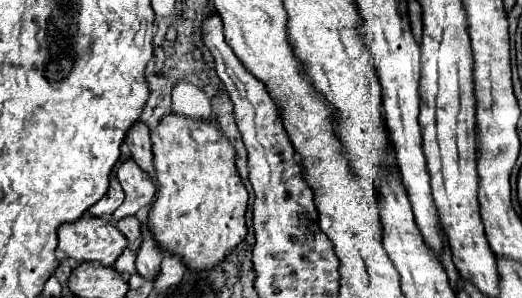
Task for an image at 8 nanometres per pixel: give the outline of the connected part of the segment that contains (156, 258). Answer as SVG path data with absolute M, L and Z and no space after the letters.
M142 222L142 234L144 234L144 242L142 242L138 256L136 256L136 274L152 280L160 272L162 252L158 250L154 238L150 238L150 232L146 230L146 222Z

